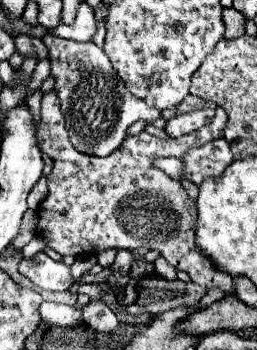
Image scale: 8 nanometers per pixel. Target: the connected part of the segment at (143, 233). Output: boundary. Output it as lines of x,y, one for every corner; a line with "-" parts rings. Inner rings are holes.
55,91
47,93
41,103
39,121
39,149
53,159
53,171
47,175
49,191
41,201
37,215
37,233
59,255
87,255
103,249
139,249
149,247
161,251
161,255
177,269
185,271
193,283
211,289
219,287
223,293
237,297
235,283
227,273
217,271
195,249
195,219
197,207
181,187
165,171
153,167
153,159
159,157
183,157
191,147
201,147
209,141
223,137
227,115
221,107
215,109
211,125
197,129
179,139
159,139
149,133
125,139
125,143
109,157
93,157
79,153
71,147
65,119
59,109

